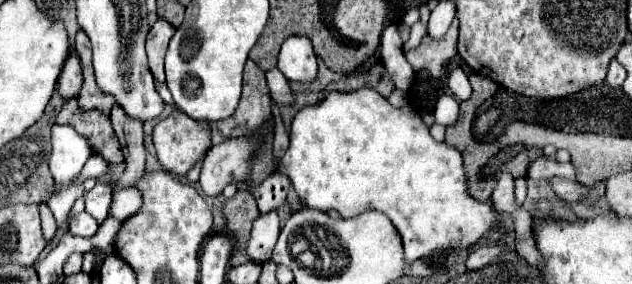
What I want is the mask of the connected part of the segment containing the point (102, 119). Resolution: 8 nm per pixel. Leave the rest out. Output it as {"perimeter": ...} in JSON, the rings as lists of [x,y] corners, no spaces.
{"perimeter":[[[68,100],[56,116],[56,124],[72,126],[78,134],[82,134],[88,140],[92,152],[100,154],[110,166],[124,162],[120,154],[120,144],[116,142],[116,134],[112,130],[112,122],[106,114],[80,112],[78,100]]]}

